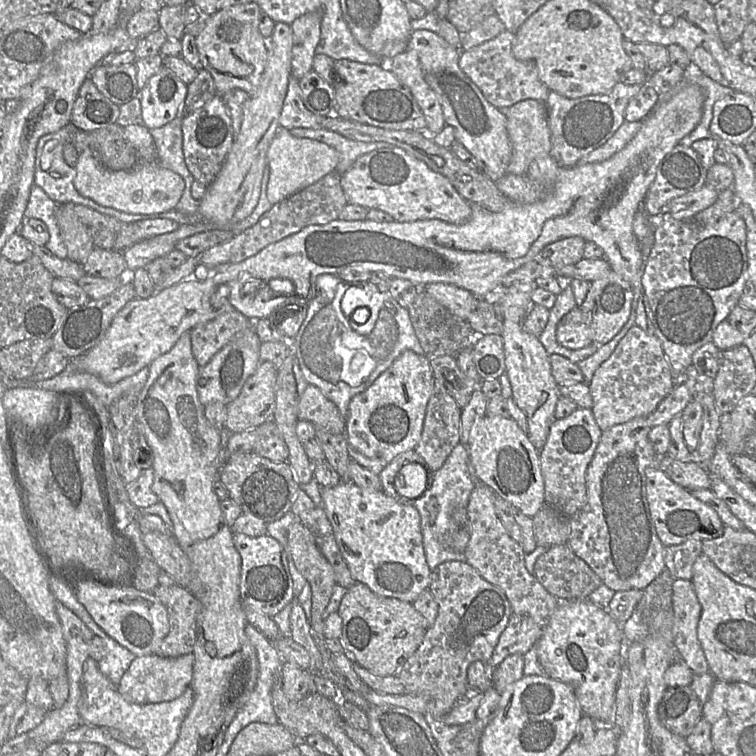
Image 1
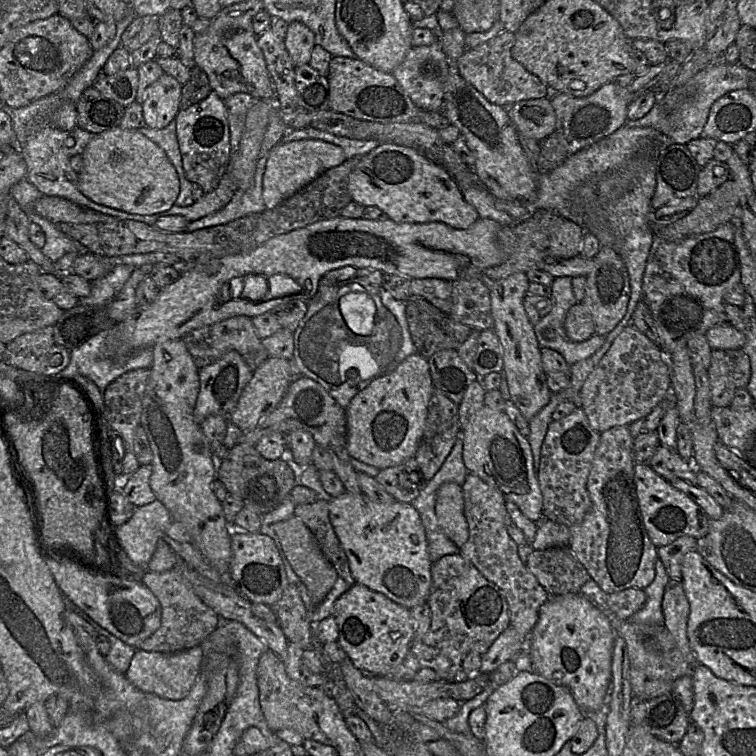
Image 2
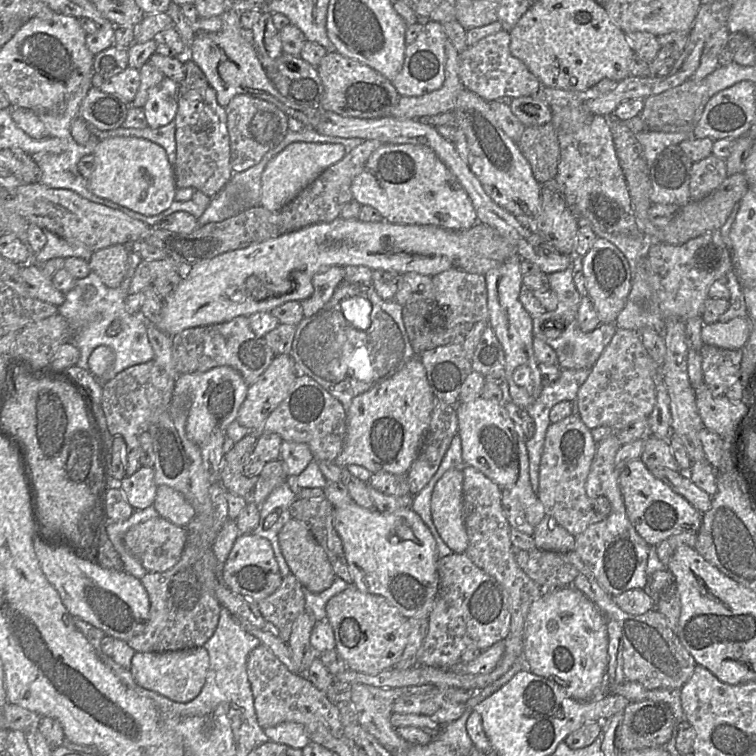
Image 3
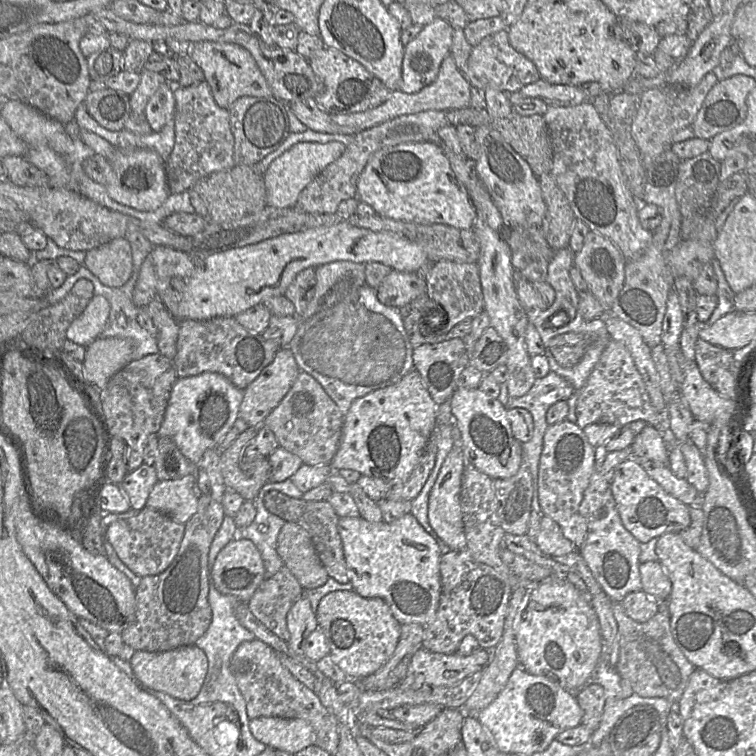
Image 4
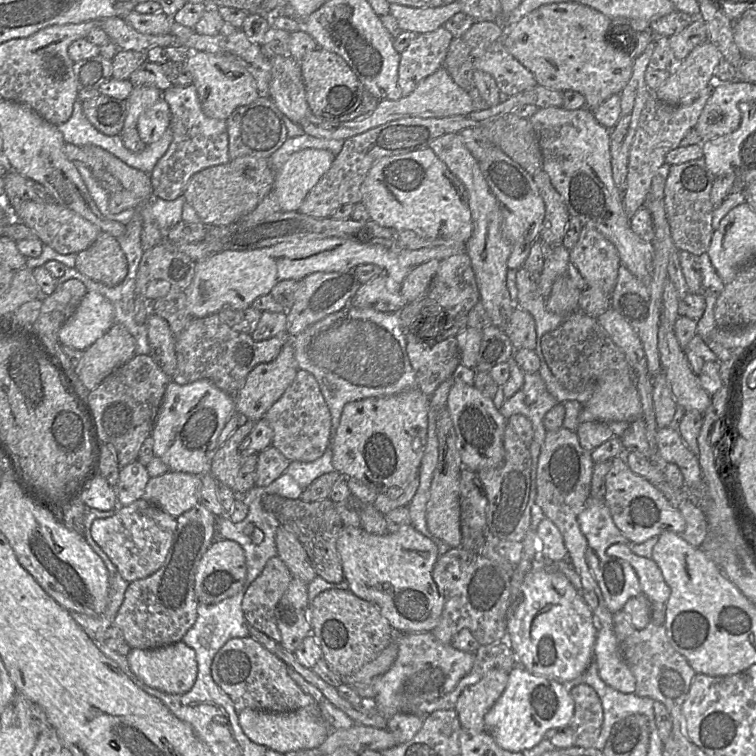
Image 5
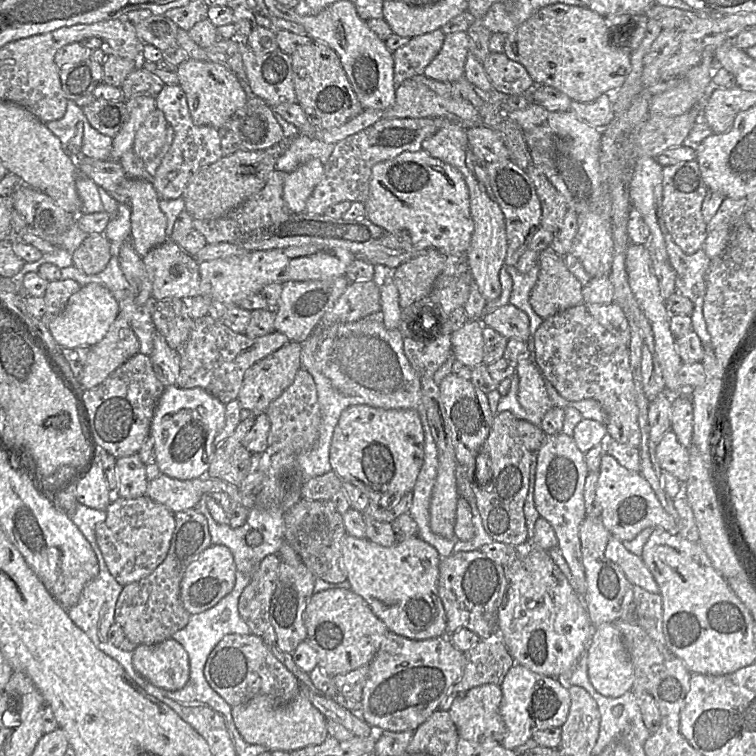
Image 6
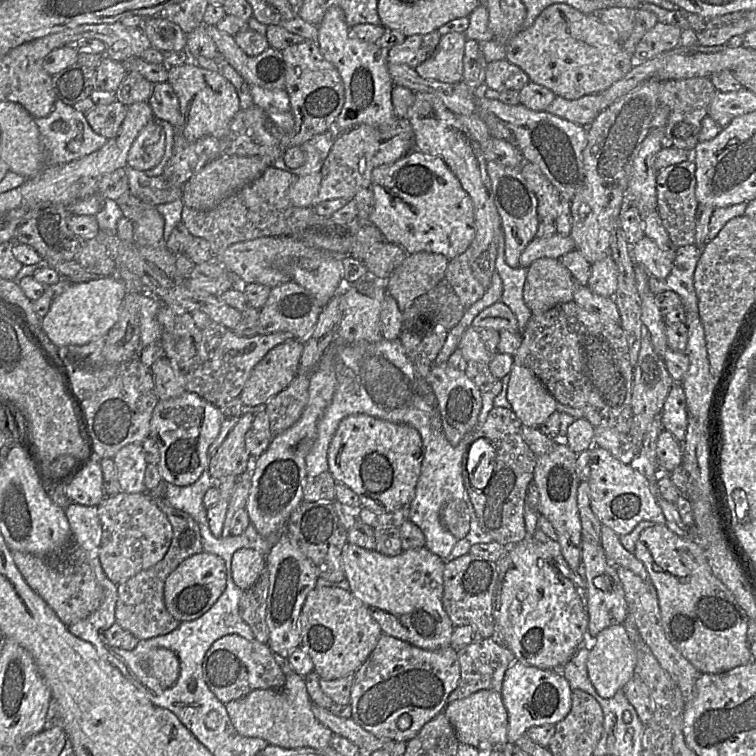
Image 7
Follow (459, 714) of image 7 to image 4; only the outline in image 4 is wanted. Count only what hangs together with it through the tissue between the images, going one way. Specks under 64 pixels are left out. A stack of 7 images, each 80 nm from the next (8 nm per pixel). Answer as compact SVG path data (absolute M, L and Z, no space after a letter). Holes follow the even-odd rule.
M508 606L502 638L493 650L489 650L490 661L464 703L467 715L478 715L486 708L503 690L511 673L519 665L516 630L521 617L519 610L509 610Z

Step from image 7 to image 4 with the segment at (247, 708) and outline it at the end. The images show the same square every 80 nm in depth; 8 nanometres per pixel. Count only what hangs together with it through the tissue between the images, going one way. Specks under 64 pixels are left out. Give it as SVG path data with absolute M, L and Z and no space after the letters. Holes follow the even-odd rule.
M257 717L250 719L253 736L275 750L297 753L316 744L312 725L302 718Z

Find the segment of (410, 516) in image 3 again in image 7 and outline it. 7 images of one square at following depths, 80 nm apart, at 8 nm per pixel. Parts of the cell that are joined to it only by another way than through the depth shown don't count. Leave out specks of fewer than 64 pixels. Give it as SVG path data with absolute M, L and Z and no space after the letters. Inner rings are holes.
M347 542L342 551L342 566L349 590L367 607L384 634L426 650L451 645L455 626L443 607L445 561L441 557L427 547L387 556Z

